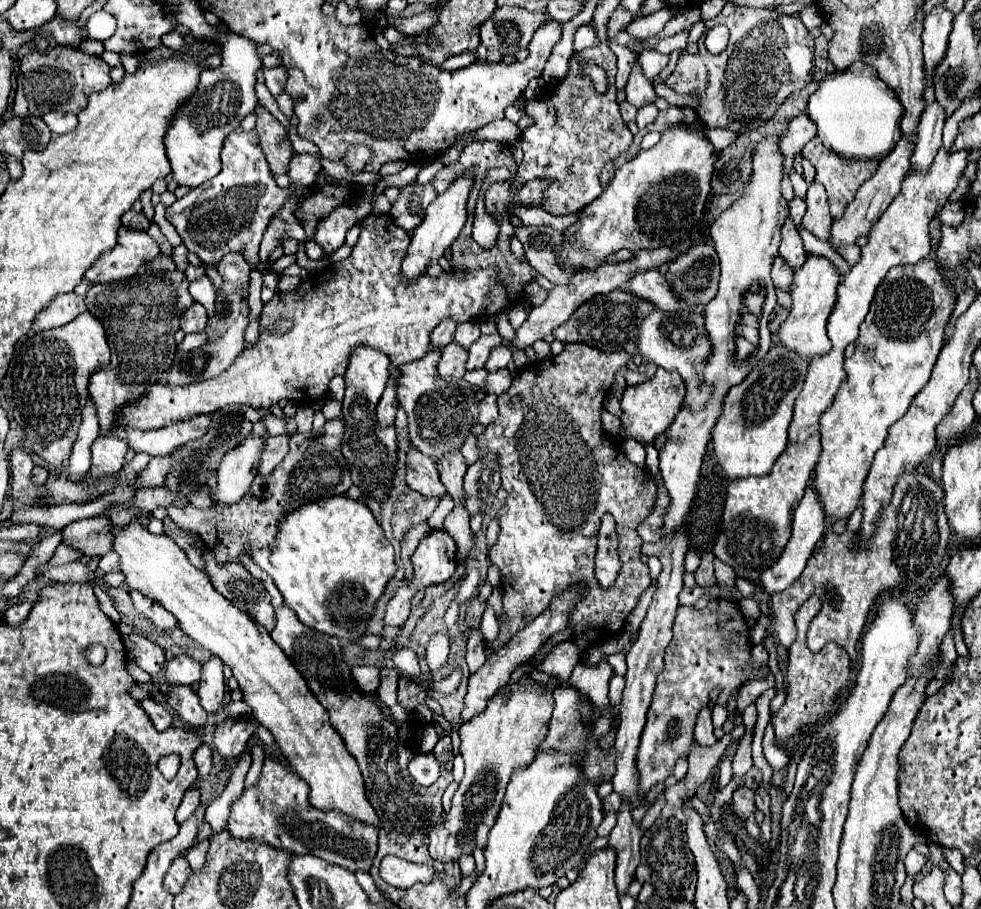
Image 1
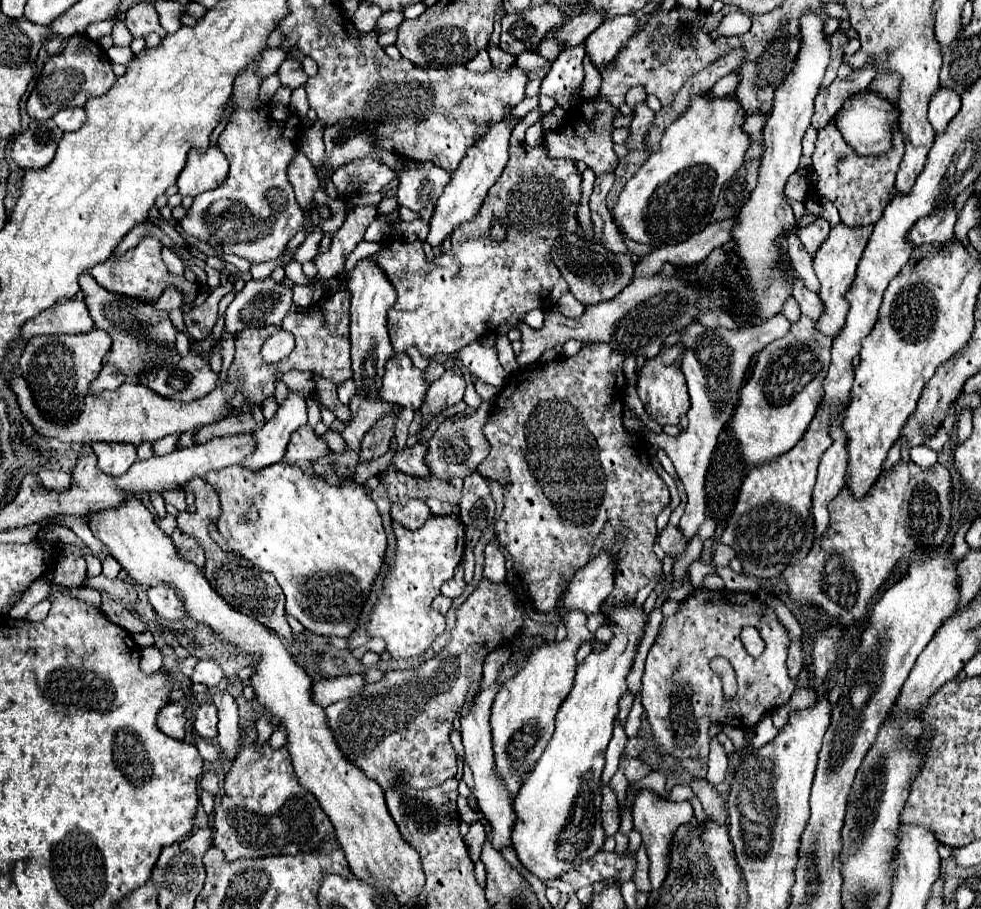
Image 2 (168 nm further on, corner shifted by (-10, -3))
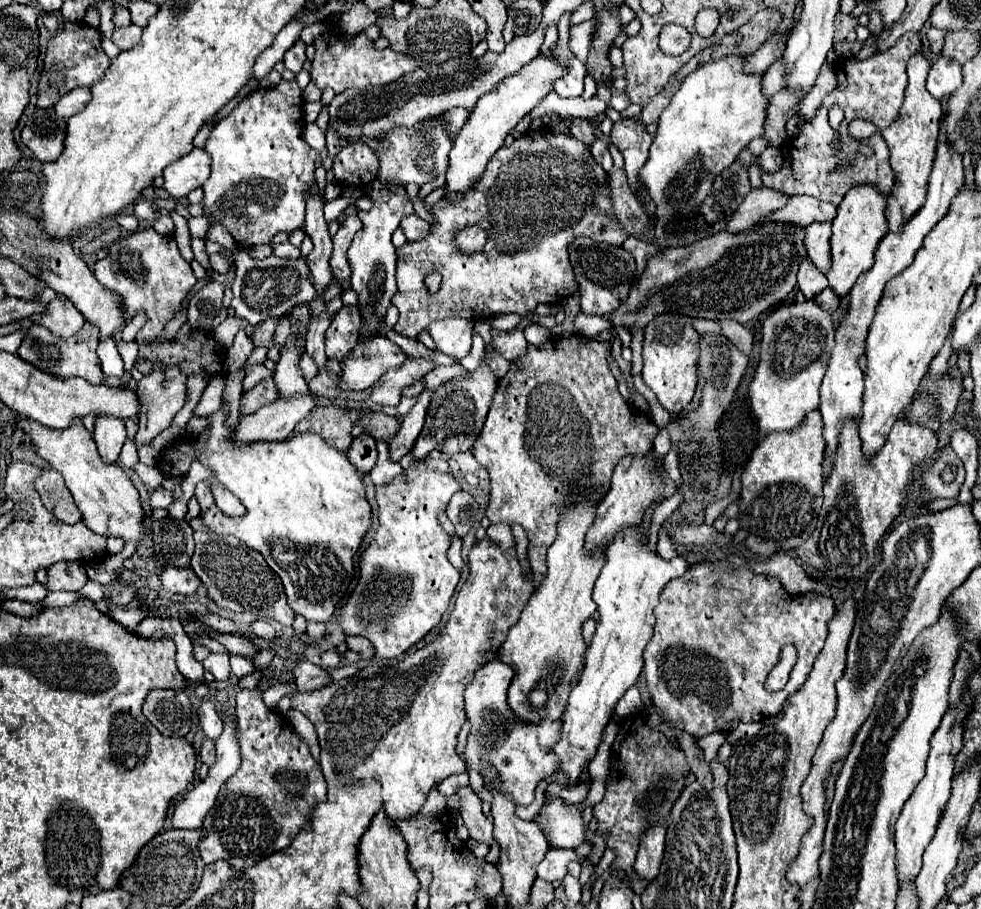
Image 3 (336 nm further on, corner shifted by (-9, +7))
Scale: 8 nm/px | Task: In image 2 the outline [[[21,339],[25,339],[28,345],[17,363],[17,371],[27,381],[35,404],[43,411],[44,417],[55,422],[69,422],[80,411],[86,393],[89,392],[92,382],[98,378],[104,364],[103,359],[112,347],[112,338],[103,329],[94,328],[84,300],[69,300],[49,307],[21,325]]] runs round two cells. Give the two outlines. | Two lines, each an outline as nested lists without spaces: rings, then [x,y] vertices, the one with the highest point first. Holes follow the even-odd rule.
[[[84,300],[55,304],[21,325],[21,339],[39,335],[79,335],[92,331],[94,324]]]
[[[103,329],[79,335],[39,335],[27,341],[17,371],[27,381],[35,404],[44,417],[55,422],[69,422],[80,411],[92,382],[98,378],[103,359],[112,347],[112,338]]]

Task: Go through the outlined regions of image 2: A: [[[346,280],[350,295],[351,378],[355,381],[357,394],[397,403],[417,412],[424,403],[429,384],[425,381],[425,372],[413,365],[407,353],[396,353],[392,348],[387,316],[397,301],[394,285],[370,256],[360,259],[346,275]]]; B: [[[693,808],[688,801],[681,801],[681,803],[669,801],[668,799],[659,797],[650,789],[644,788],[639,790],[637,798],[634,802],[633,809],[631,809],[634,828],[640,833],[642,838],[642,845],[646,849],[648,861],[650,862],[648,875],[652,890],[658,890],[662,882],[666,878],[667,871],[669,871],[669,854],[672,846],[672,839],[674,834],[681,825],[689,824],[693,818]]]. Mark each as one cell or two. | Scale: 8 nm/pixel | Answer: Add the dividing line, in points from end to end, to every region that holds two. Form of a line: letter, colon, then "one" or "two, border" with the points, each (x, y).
A: two, border (394, 351), (384, 366), (381, 385), (377, 391), (379, 397)
B: one

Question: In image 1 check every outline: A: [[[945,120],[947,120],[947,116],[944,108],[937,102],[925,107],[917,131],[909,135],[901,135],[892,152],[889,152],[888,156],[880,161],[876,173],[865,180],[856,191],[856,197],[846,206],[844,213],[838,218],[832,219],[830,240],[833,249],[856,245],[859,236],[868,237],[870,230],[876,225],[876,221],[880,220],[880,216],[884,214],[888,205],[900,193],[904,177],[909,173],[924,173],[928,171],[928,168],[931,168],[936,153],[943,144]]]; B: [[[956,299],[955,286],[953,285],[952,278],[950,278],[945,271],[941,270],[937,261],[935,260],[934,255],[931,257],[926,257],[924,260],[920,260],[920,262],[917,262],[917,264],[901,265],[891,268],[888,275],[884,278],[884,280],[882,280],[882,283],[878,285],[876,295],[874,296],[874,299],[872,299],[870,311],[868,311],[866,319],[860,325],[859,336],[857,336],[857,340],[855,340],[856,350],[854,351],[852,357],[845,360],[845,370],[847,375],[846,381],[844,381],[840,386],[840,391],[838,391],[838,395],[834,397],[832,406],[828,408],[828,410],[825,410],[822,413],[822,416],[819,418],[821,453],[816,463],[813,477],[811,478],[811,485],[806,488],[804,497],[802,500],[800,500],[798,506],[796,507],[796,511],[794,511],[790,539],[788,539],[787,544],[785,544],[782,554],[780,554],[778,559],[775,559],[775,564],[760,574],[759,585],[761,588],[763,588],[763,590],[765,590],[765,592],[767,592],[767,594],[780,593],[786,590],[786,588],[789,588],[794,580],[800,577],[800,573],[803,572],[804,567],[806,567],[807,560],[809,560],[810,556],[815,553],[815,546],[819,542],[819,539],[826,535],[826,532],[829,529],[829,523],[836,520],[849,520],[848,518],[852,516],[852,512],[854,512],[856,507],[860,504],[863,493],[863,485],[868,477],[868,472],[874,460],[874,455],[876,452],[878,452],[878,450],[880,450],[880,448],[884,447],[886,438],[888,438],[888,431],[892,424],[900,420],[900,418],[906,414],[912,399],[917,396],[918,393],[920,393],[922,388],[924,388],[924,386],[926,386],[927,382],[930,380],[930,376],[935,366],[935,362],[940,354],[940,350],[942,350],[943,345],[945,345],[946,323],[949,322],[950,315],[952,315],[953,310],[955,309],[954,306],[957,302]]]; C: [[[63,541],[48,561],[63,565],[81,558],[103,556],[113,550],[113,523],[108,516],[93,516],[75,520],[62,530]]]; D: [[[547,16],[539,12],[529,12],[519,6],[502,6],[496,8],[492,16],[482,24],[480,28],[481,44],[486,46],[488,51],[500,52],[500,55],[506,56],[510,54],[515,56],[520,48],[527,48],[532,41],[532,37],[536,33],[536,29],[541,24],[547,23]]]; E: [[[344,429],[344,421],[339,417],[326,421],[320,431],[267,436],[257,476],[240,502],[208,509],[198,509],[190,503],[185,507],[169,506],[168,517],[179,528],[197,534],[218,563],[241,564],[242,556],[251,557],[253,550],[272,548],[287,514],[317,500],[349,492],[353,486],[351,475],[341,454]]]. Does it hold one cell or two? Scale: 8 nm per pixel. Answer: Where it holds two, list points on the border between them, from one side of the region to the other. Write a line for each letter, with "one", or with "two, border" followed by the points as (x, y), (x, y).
A: two, border (916, 132), (916, 143), (910, 157), (909, 172)
B: two, border (812, 485), (812, 489), (820, 502), (823, 516), (828, 523)
C: two, border (61, 542), (77, 547), (83, 556)
D: one
E: two, border (289, 436), (288, 451), (281, 461), (268, 475), (257, 475)

